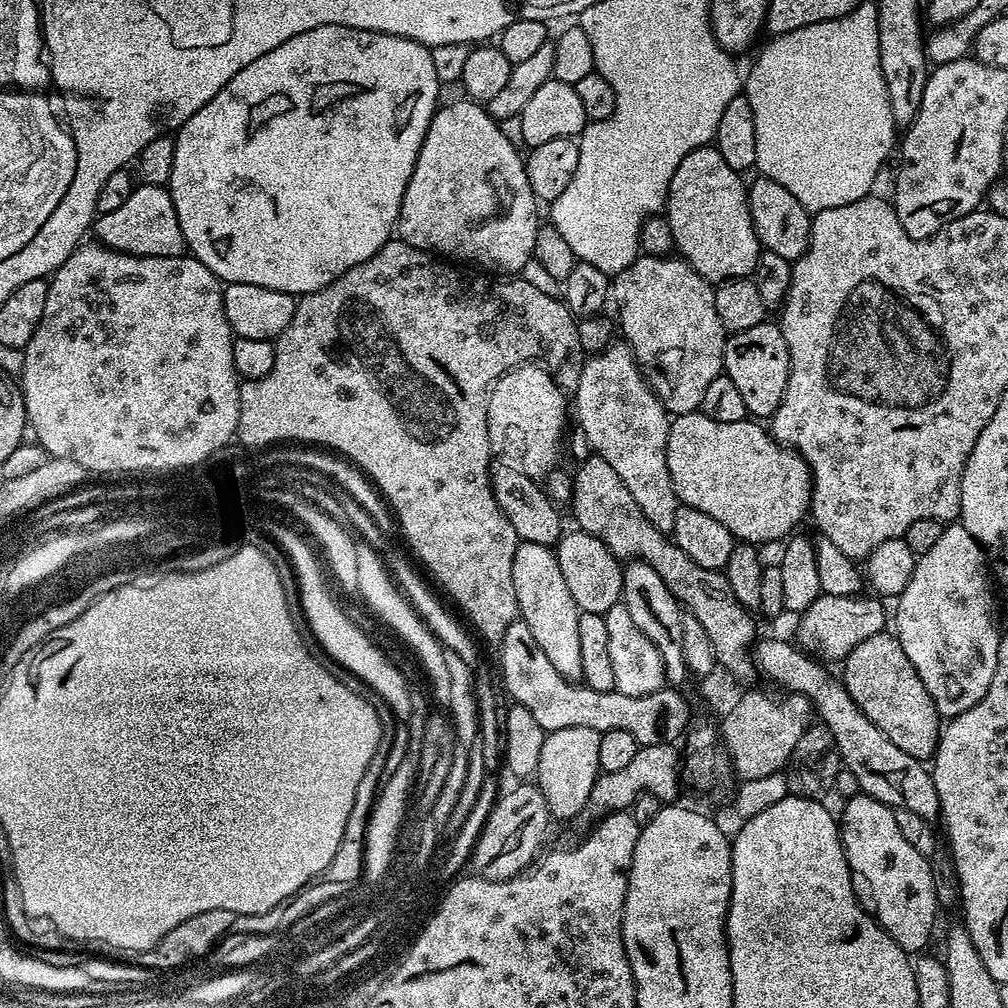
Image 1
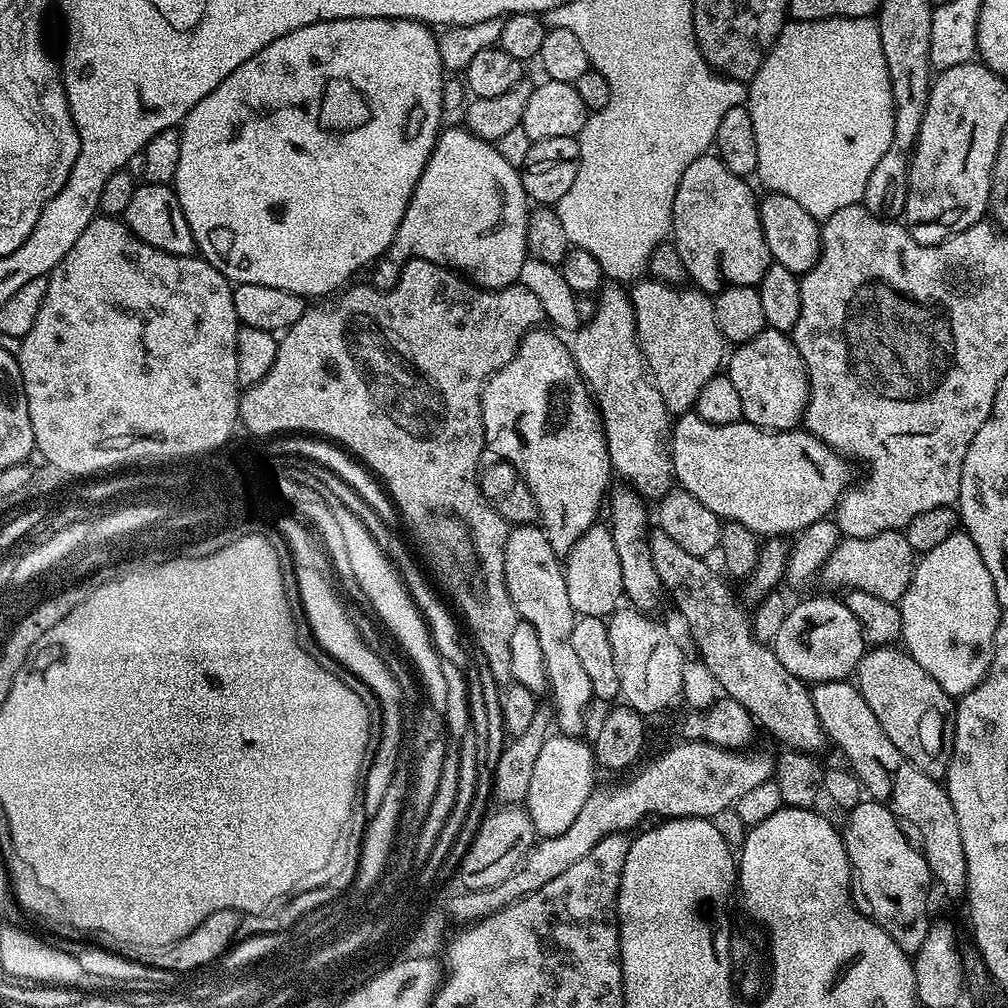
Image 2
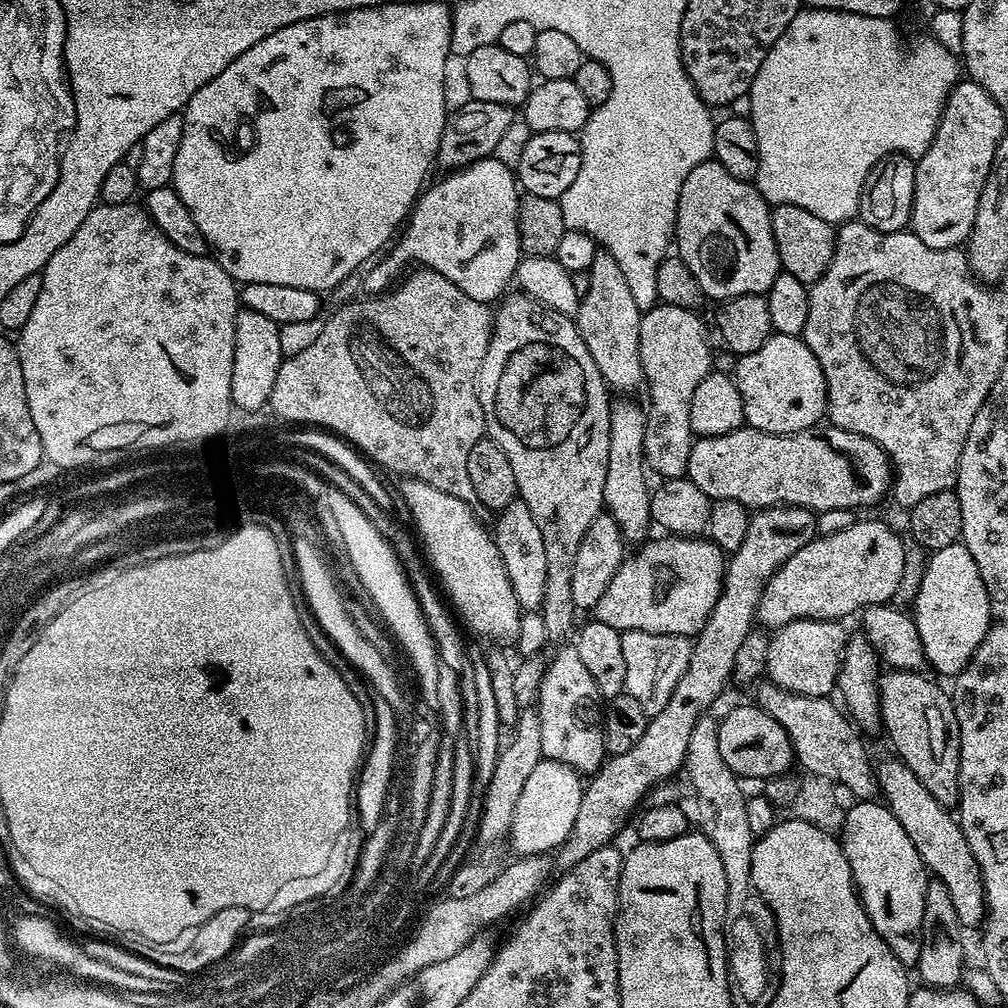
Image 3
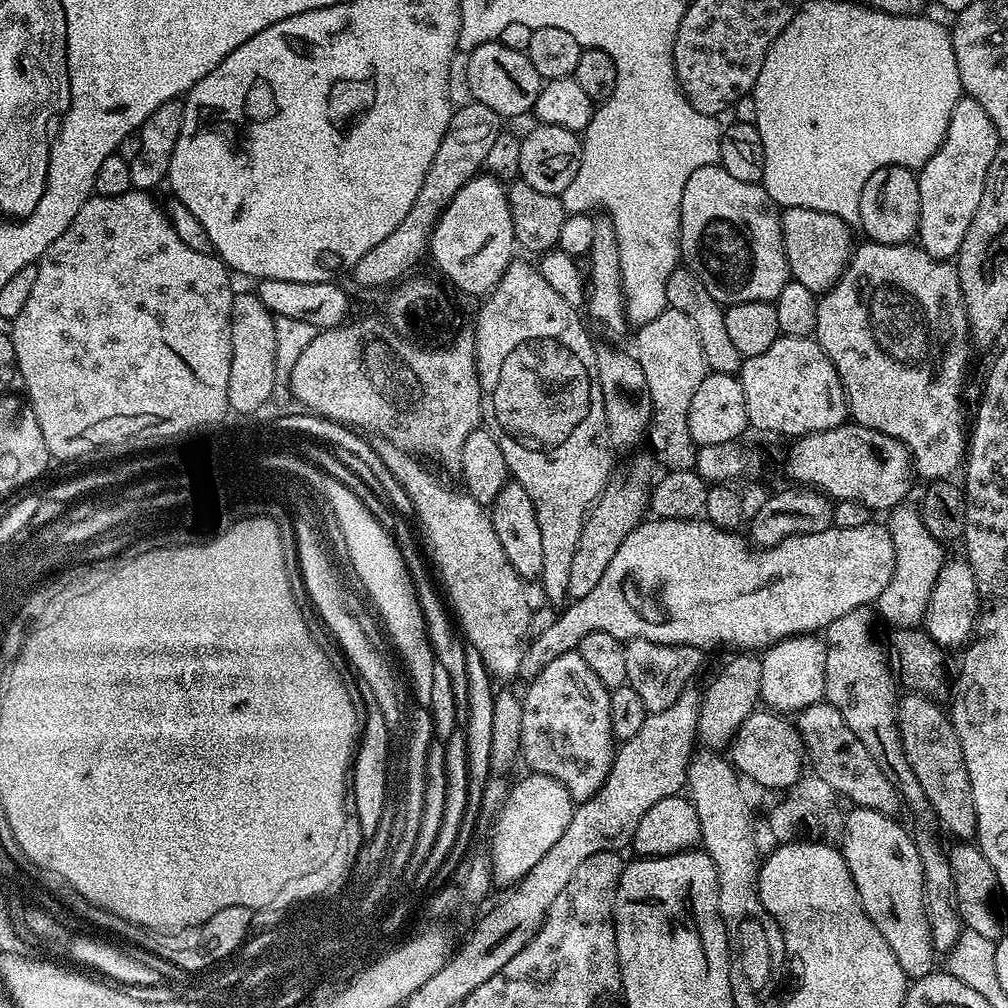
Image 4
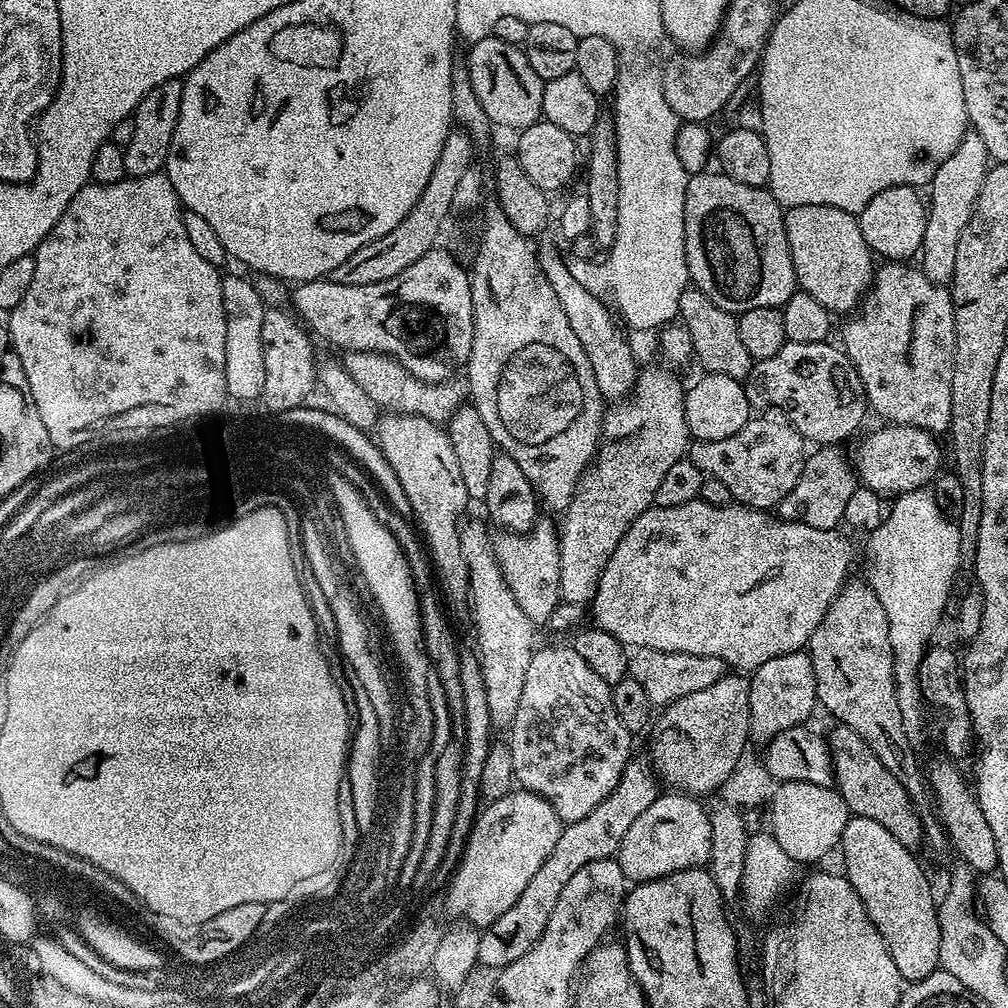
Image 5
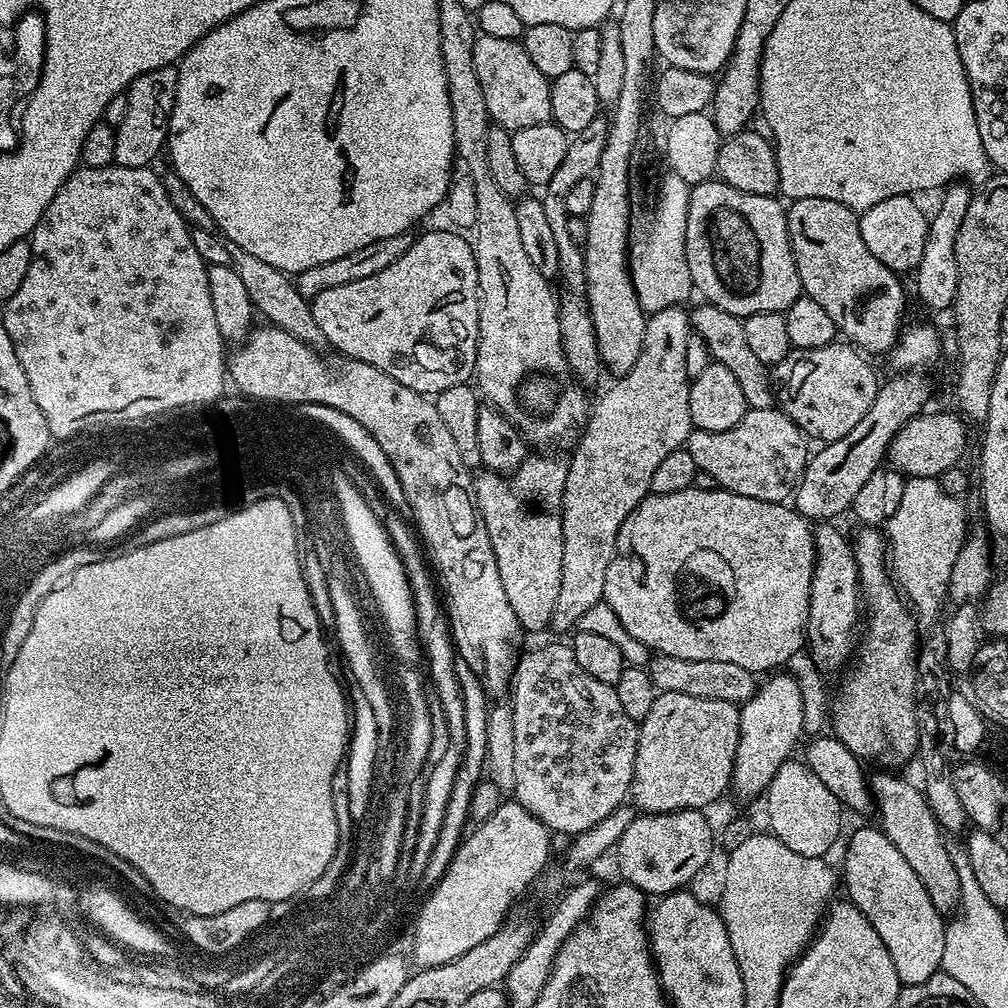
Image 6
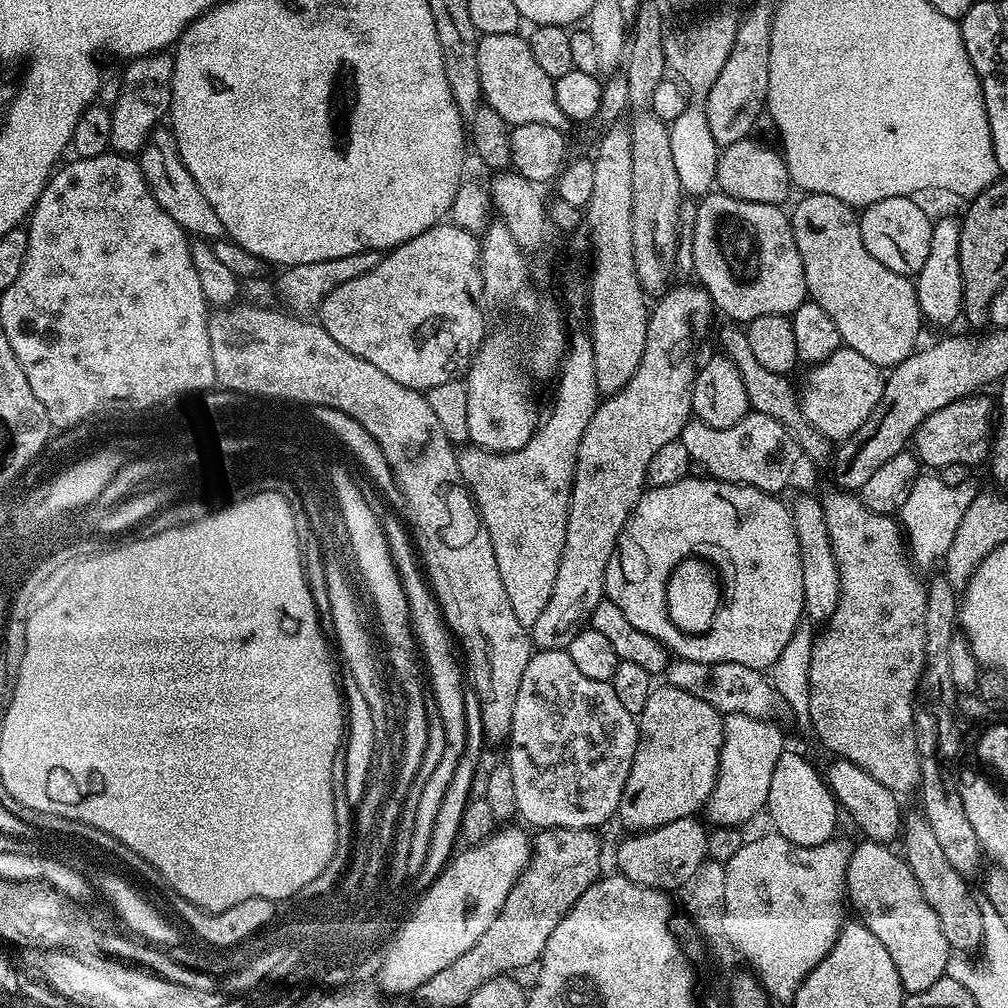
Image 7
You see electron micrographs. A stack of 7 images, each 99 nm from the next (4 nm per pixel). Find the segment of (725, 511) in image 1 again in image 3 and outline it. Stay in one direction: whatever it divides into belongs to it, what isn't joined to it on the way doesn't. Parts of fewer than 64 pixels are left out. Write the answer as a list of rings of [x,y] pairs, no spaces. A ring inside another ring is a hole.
[[[745,426],[734,430],[730,434],[722,434],[721,436],[701,436],[693,439],[686,476],[687,479],[692,480],[694,486],[698,486],[698,490],[702,490],[702,494],[706,494],[711,501],[733,500],[734,502],[742,502],[742,506],[746,506],[750,510],[776,508],[779,504],[789,504],[790,506],[798,506],[799,508],[808,508],[811,512],[819,514],[826,510],[842,510],[843,508],[861,510],[860,508],[868,508],[871,504],[878,503],[883,496],[887,497],[889,495],[894,479],[894,469],[892,467],[892,461],[888,459],[887,454],[885,454],[874,441],[870,438],[866,438],[862,434],[854,434],[850,430],[842,430],[841,428],[834,428],[831,426],[817,426],[808,428],[805,432],[795,432],[789,436],[776,436],[772,432],[760,432],[756,428]]]

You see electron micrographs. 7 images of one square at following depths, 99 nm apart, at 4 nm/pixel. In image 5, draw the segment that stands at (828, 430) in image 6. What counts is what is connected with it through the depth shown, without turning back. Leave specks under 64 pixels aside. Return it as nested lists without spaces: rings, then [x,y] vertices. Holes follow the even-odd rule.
[[[789,342],[778,350],[771,358],[762,358],[753,363],[750,374],[742,382],[744,393],[753,409],[777,408],[777,413],[783,414],[789,424],[796,427],[796,431],[804,437],[805,441],[816,446],[840,446],[860,428],[866,413],[866,401],[862,378],[858,378],[858,370],[850,362],[843,347],[835,343],[825,342]]]

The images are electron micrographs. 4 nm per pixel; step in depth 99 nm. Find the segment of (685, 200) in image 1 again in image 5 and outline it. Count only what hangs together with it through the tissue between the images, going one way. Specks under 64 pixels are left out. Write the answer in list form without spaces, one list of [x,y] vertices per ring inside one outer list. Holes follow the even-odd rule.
[[[719,170],[710,171],[689,175],[686,186],[684,241],[691,283],[700,288],[710,302],[733,314],[755,310],[758,306],[783,309],[784,303],[798,288],[786,238],[785,209],[780,207],[767,187],[746,186],[742,182],[734,182],[734,178],[725,176]]]

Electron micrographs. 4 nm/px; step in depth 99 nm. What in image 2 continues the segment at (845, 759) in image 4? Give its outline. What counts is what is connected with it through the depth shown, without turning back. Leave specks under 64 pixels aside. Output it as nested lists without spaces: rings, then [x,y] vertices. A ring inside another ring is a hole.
[[[656,530],[650,539],[654,570],[658,570],[658,578],[667,595],[676,603],[681,618],[688,623],[692,640],[700,651],[697,652],[699,659],[703,660],[710,674],[718,678],[721,693],[727,699],[746,706],[757,725],[781,740],[785,749],[819,753],[819,748],[826,744],[826,735],[812,705],[809,685],[790,674],[790,670],[778,662],[771,647],[753,636],[749,609],[736,604],[733,585],[719,571],[716,573],[707,559],[682,550],[670,534]]]

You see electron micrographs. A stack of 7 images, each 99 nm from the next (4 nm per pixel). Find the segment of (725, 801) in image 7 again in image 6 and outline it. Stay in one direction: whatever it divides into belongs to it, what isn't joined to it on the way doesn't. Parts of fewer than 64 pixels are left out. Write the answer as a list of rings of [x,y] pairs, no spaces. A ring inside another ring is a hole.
[[[772,674],[759,685],[752,697],[739,705],[740,741],[732,770],[731,787],[740,796],[758,797],[778,772],[785,760],[793,755],[792,747],[805,735],[802,694],[791,674]]]

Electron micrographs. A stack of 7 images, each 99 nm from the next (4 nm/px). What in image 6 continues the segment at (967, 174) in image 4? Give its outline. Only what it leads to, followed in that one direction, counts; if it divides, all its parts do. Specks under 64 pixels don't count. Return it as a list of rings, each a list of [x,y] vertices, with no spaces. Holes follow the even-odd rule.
[[[952,182],[943,189],[944,201],[936,208],[936,213],[931,213],[928,222],[928,233],[926,234],[926,247],[922,250],[922,262],[914,270],[916,276],[916,292],[920,300],[928,308],[940,312],[943,308],[951,309],[956,302],[956,291],[958,290],[958,262],[954,254],[954,246],[958,242],[958,230],[962,230],[962,218],[966,218],[966,206],[970,206],[973,189],[964,182]]]

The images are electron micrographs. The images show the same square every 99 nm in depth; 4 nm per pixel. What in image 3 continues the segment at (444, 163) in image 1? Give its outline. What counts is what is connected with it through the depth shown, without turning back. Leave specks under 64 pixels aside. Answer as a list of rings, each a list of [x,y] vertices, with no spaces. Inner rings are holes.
[[[489,158],[449,171],[445,176],[448,176],[445,180],[425,187],[420,193],[388,260],[377,259],[363,273],[365,293],[387,293],[401,279],[400,271],[415,260],[417,265],[442,274],[442,278],[450,278],[474,302],[491,305],[492,300],[499,301],[509,291],[508,283],[513,283],[522,259],[518,234],[522,192],[513,169]]]

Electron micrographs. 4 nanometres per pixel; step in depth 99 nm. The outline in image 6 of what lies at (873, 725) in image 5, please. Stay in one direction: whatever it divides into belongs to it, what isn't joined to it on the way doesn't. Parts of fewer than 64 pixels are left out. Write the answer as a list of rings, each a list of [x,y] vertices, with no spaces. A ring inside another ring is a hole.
[[[820,522],[814,528],[816,569],[810,582],[806,651],[812,656],[814,666],[821,674],[836,672],[849,663],[858,640],[858,625],[862,620],[860,571],[852,553],[849,537],[844,537],[836,526],[832,522]]]

